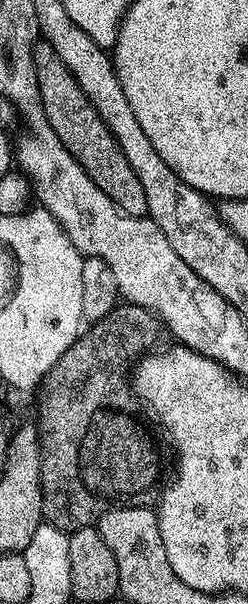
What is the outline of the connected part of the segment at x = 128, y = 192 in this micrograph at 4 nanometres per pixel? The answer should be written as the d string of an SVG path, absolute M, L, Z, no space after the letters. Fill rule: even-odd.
M37 41L32 52L34 53L34 69L38 77L38 89L42 97L42 109L46 113L58 141L78 161L78 165L82 165L82 169L92 178L94 185L98 185L98 189L102 189L102 193L106 193L106 197L110 197L110 201L119 211L139 219L145 218L148 213L148 205L146 193L142 189L142 181L138 179L138 173L130 167L130 161L126 159L119 144L116 143L115 136L112 135L107 124L100 119L100 115L86 93L80 88L75 76L66 67L62 57L58 57L58 53L54 51L51 44Z

